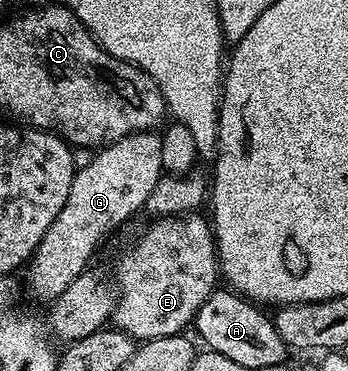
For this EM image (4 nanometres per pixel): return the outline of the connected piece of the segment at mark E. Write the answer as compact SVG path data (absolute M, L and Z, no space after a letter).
M193 212L181 216L155 217L151 226L127 248L126 254L118 258L118 282L116 281L117 306L112 322L123 330L129 338L139 343L151 342L153 338L163 338L185 331L193 323L198 309L208 300L208 296L220 282L218 247L214 244L211 223L201 218L201 213Z

